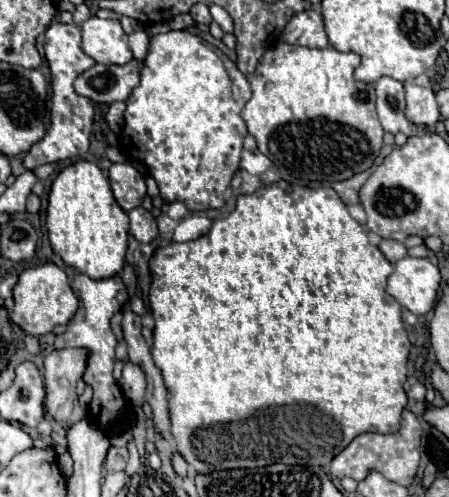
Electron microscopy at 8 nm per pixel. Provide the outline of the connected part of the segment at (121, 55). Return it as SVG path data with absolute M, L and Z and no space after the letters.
M91 16L81 26L83 32L83 52L99 64L127 64L133 60L127 34L123 32L119 20L101 20Z

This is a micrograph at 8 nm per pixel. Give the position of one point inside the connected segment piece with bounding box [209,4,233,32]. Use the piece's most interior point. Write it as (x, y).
(219, 15)

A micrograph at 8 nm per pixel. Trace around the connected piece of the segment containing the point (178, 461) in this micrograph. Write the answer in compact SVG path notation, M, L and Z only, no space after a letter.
M173 452L173 456L171 456L171 464L173 464L173 470L175 470L175 474L177 474L179 478L185 478L185 476L187 476L187 472L189 472L189 464L185 462L185 458L183 458L179 452Z

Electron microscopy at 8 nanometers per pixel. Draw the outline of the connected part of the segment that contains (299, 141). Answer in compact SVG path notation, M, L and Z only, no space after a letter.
M275 44L269 48L253 74L253 96L241 110L249 134L255 136L257 148L277 166L279 172L305 182L337 182L371 168L383 146L383 128L375 114L373 84L357 82L353 70L359 66L357 54L345 54L335 48L311 50L293 44Z

